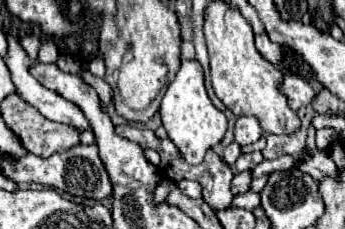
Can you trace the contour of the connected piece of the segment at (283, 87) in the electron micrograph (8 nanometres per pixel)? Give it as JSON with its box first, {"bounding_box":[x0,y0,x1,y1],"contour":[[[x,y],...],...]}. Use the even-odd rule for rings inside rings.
{"bounding_box":[279,74,315,110],"contour":[[[283,74],[279,90],[285,94],[285,98],[293,110],[297,110],[301,106],[309,106],[311,100],[315,98],[315,90],[311,88],[311,84],[305,82],[297,74]]]}

